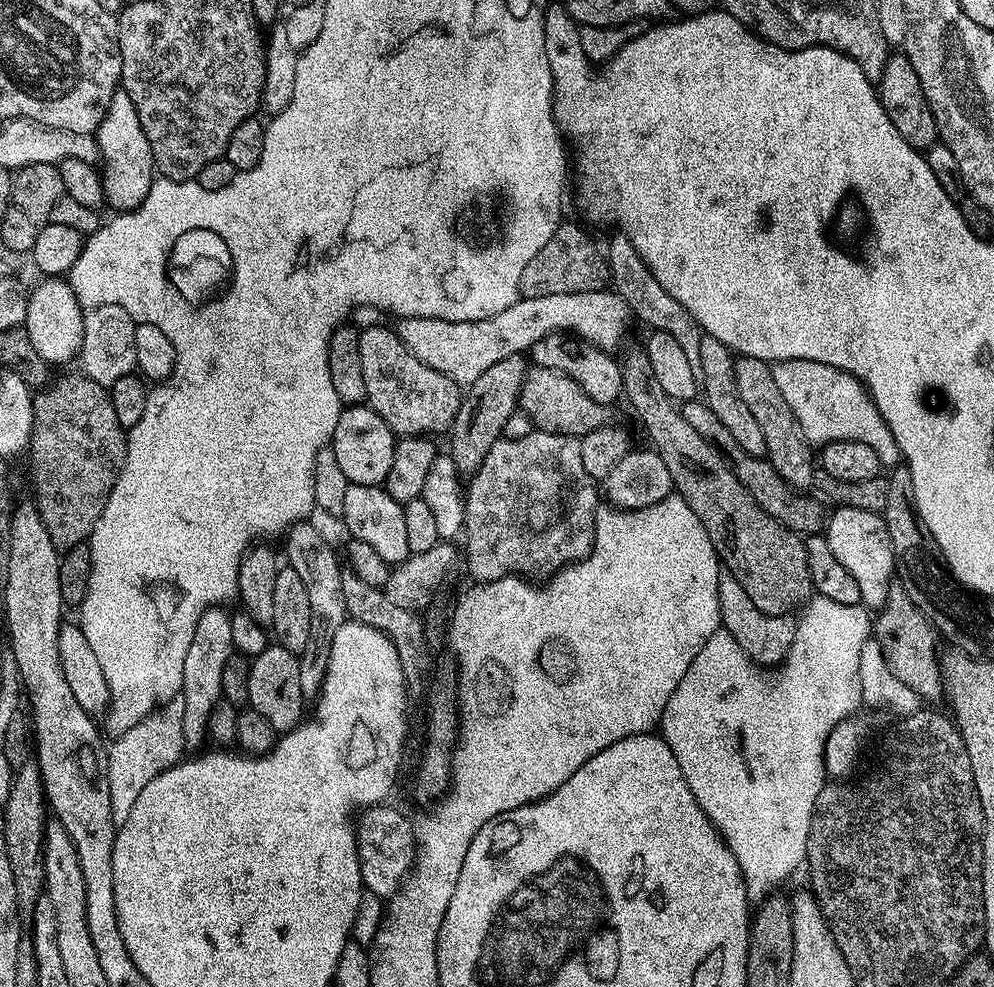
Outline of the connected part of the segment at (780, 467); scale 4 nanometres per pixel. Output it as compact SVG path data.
M736 356L734 376L738 378L738 394L750 414L754 414L758 422L758 430L762 430L762 438L768 451L766 458L778 470L778 474L793 490L808 490L814 484L814 448L802 434L802 426L798 426L798 418L794 418L794 410L782 398L778 386L774 383L772 364L766 360Z

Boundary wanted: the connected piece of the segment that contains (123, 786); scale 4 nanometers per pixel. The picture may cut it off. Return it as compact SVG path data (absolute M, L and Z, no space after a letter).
M183 695L161 704L146 718L138 722L138 726L130 726L130 730L119 733L116 740L107 749L108 781L110 782L110 810L112 820L120 825L130 818L130 809L138 794L146 787L146 782L166 770L170 766L180 763L186 752L184 735L182 734L182 716L186 714Z

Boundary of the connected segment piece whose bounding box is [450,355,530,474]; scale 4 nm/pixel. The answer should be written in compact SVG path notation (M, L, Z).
M523 355L502 358L502 362L494 362L494 366L489 366L483 374L474 378L472 384L467 385L460 401L460 409L450 429L450 455L454 466L462 474L477 472L486 454L490 452L490 446L494 446L494 442L503 437L510 414L518 411L522 382L529 367L529 361Z

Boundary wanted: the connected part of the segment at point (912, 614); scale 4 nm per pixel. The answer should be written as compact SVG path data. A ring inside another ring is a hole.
M892 582L888 586L888 597L874 616L874 638L882 648L886 658L886 666L890 666L890 674L902 682L914 694L920 696L921 701L941 699L944 696L944 682L940 679L940 665L938 663L938 633L931 622L923 616L910 602L906 590L898 583Z

